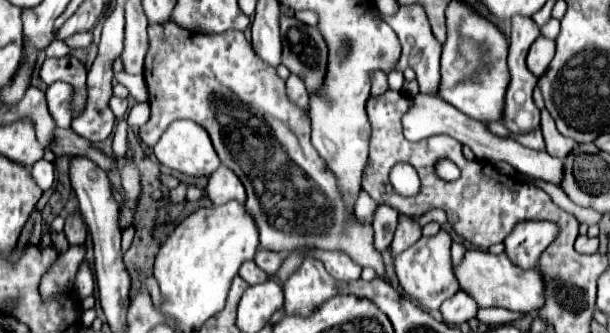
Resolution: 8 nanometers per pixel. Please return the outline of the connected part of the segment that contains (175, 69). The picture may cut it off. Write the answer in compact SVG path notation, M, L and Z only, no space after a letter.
M164 22L150 24L148 38L150 48L146 54L144 78L150 92L148 104L152 114L150 120L140 128L140 140L152 148L170 122L182 118L194 120L210 134L222 164L236 172L236 176L242 180L248 194L246 208L258 224L260 246L264 250L292 252L304 246L340 250L346 252L358 266L372 268L378 278L384 278L386 266L382 254L374 246L372 224L358 220L356 214L346 208L334 172L326 166L310 142L308 114L286 96L286 82L276 74L276 68L256 56L252 44L246 42L244 32L228 30L212 36L196 36L178 24Z

